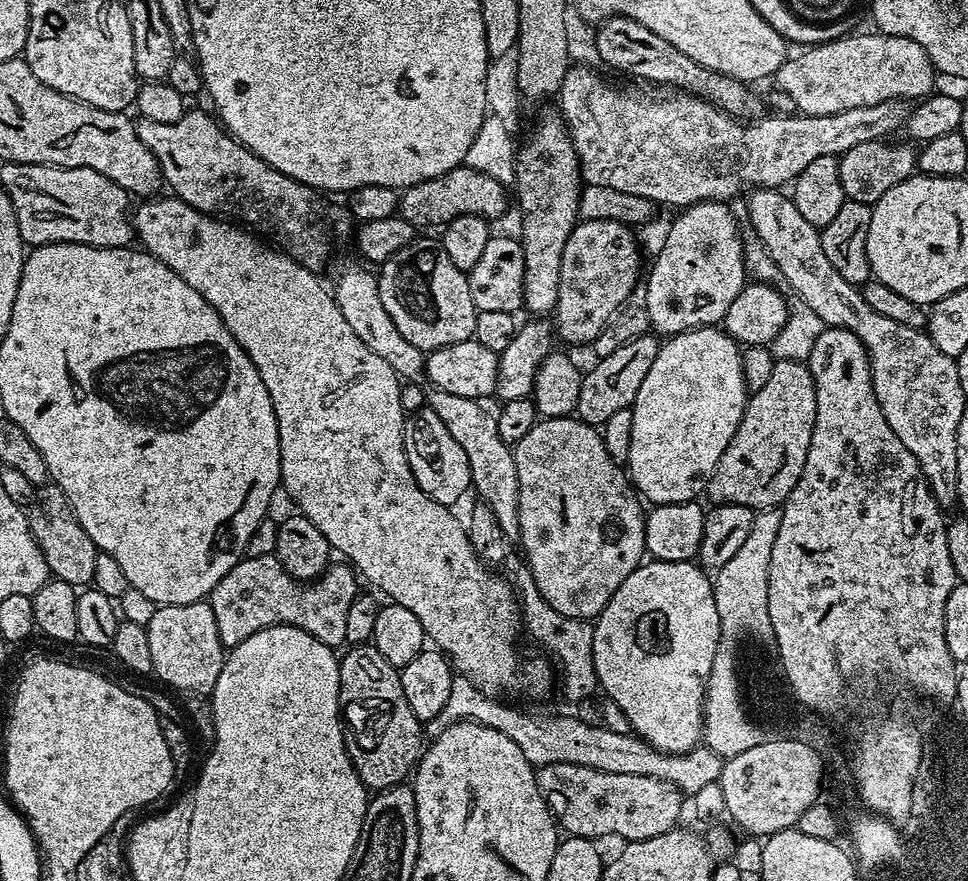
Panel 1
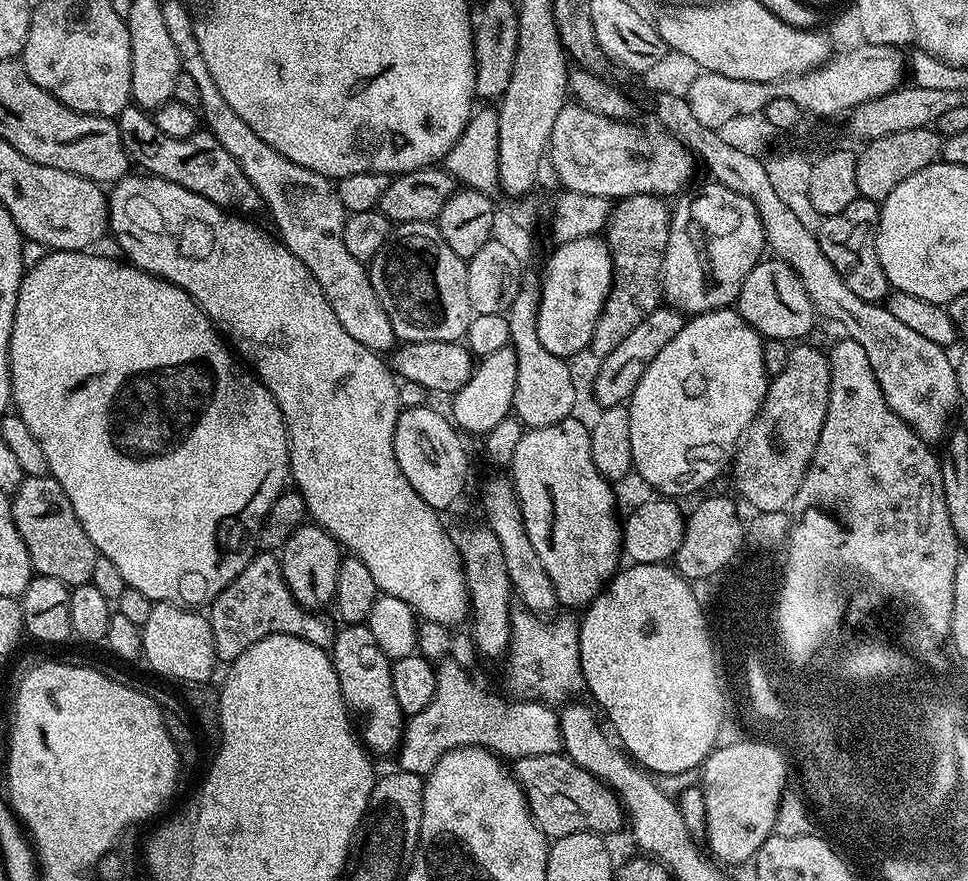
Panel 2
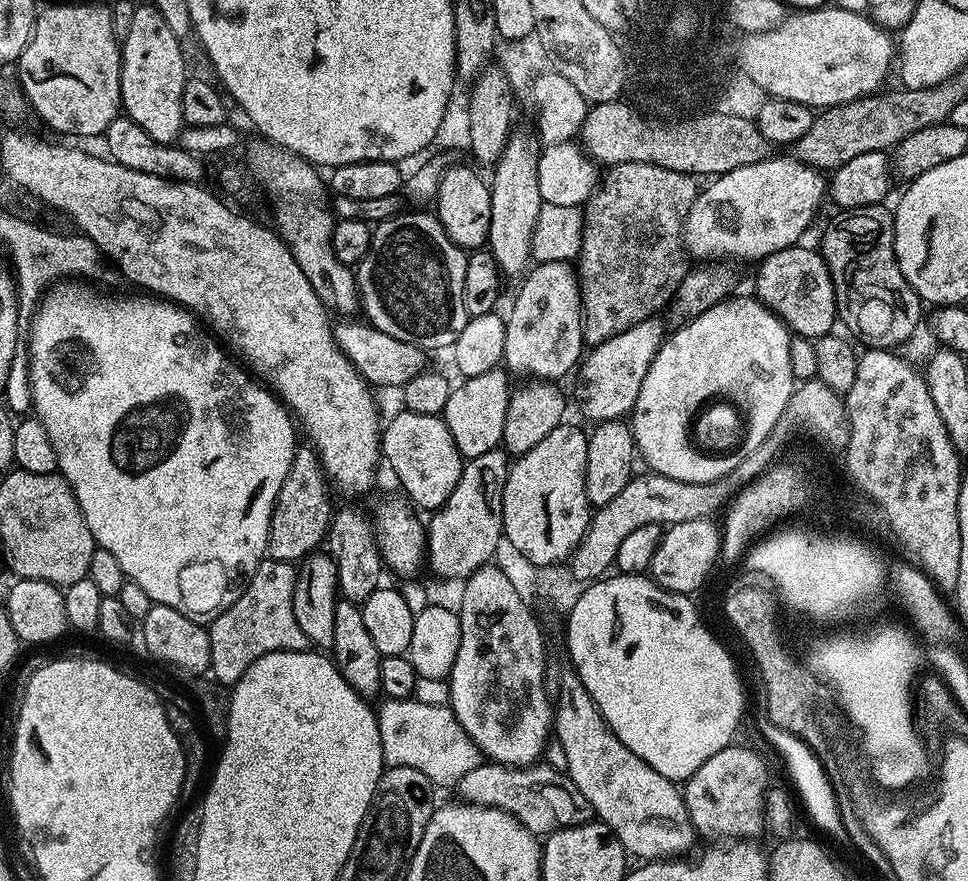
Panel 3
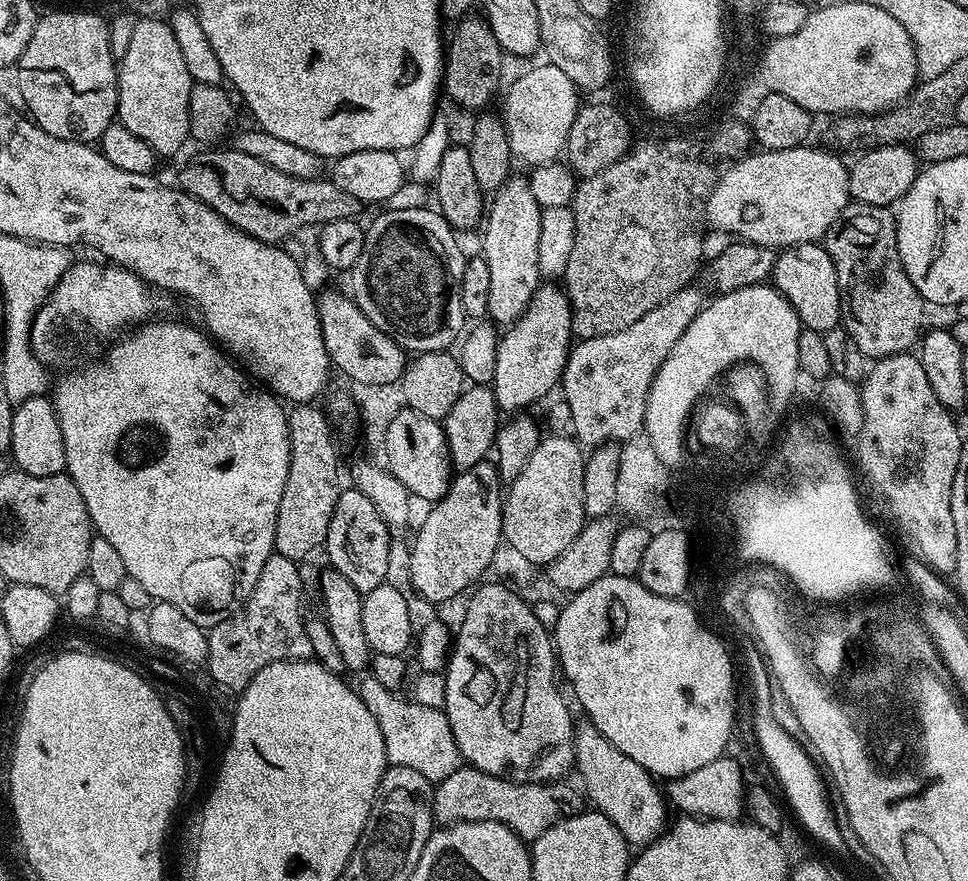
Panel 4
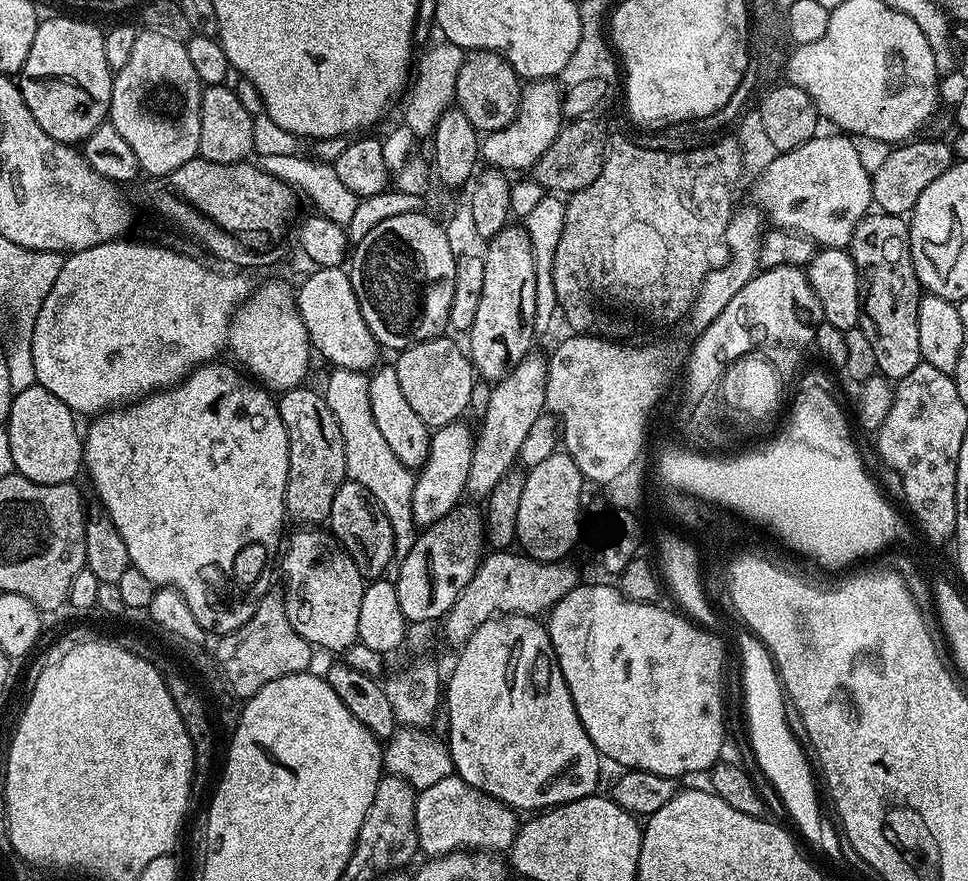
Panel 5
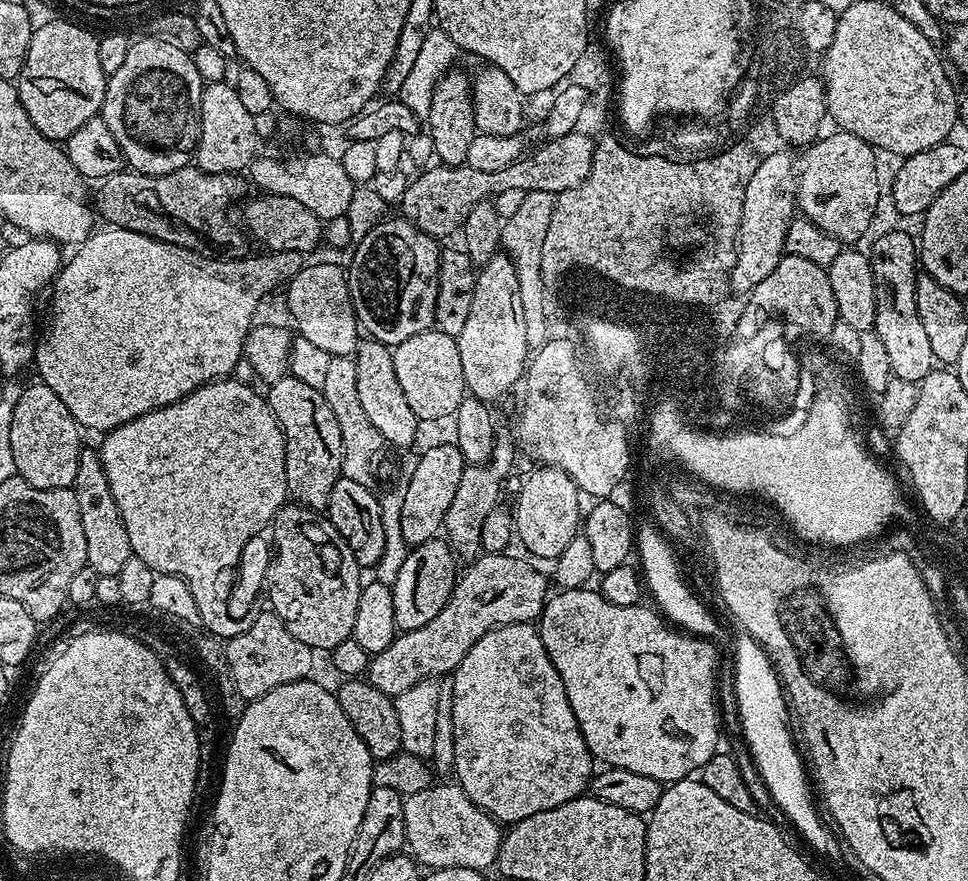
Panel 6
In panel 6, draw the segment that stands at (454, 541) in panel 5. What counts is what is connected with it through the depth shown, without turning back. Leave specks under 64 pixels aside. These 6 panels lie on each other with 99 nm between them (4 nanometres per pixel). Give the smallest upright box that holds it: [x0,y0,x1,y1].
[391,538,458,632]

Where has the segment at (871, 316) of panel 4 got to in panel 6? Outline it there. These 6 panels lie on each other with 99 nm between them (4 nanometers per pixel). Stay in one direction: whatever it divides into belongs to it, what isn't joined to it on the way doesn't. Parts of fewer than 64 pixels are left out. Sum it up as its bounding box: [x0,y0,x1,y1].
[867,232,934,384]

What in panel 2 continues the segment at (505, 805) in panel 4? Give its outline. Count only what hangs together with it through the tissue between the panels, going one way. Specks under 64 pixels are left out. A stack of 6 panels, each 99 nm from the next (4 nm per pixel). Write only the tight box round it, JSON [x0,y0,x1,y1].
[514,752,625,838]

